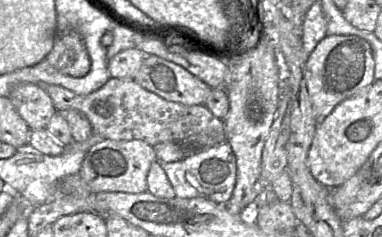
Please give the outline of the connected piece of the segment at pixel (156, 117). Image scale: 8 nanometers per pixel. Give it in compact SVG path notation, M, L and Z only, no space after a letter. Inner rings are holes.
M111 77L103 87L88 95L78 95L59 85L41 87L48 93L57 111L81 111L88 118L94 132L104 139L141 140L151 146L174 142L190 152L207 150L226 142L224 121L215 117L205 105L186 106L167 101L144 89L132 78Z

